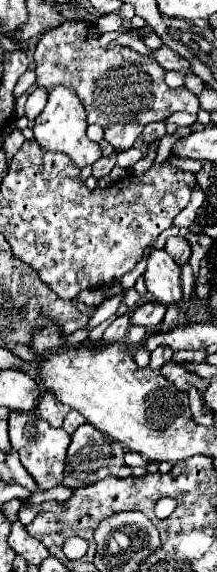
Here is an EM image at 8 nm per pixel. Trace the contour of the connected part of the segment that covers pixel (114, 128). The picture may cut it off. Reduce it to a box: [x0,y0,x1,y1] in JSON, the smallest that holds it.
[34,19,198,153]

